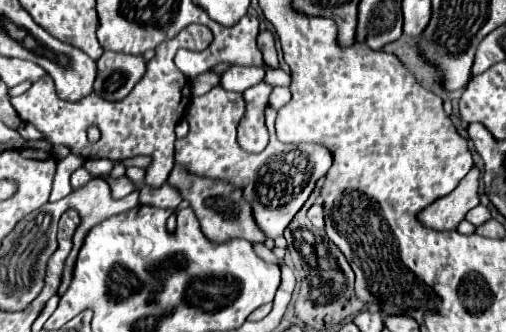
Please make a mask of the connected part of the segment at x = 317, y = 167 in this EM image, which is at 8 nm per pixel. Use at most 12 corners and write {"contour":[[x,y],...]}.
{"contour":[[241,94],[191,100],[175,162],[243,188],[277,238],[303,208],[331,152],[285,144],[265,106],[269,144],[243,152]]}

